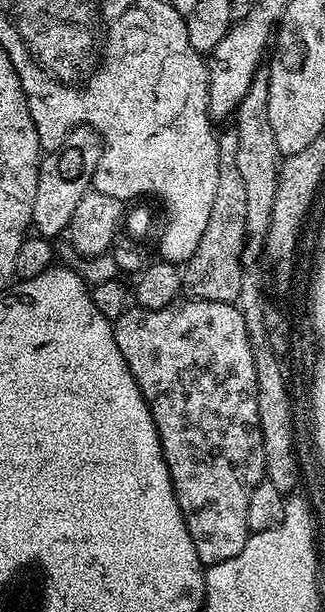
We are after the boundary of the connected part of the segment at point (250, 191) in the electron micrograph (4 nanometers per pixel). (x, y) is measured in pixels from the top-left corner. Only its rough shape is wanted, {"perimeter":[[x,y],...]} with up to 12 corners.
{"perimeter":[[269,69],[236,111],[244,178],[243,267],[262,260],[275,206],[278,153],[268,118]]}

